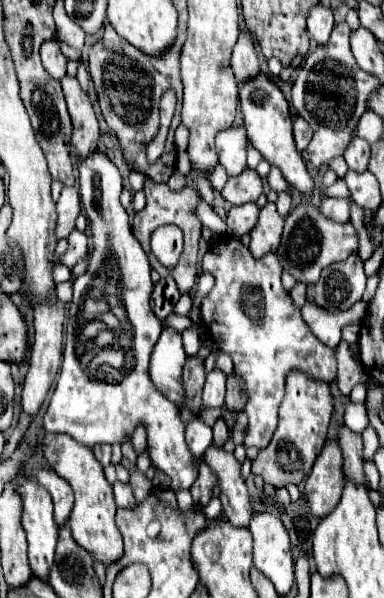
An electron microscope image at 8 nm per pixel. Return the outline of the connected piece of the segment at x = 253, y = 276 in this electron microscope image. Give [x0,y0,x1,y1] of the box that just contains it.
[201,239,335,449]

